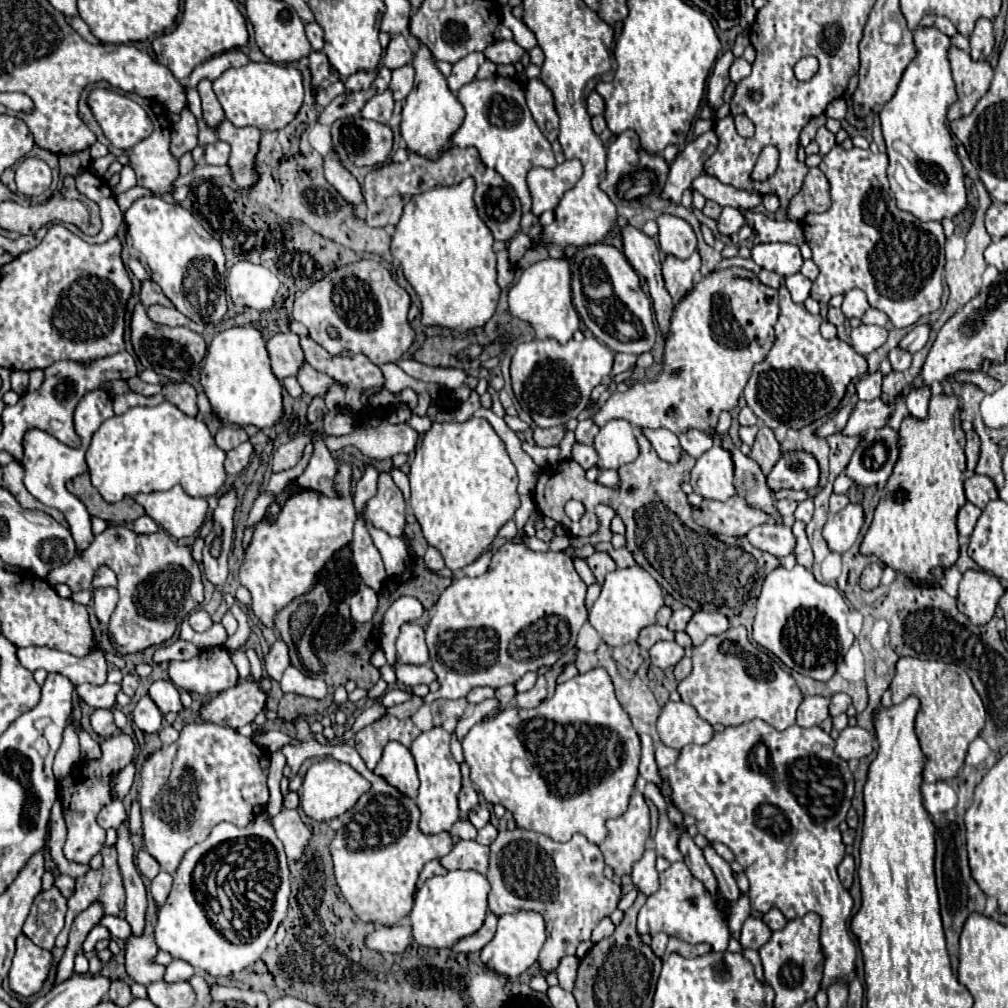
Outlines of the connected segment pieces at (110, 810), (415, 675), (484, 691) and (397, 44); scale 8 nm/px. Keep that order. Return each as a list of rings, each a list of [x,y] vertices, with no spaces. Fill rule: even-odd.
[[[112,800],[112,804],[104,806],[98,814],[98,824],[108,830],[108,828],[118,828],[126,820],[126,810],[120,800]]]
[[[396,664],[396,676],[398,682],[402,682],[408,688],[414,688],[418,684],[432,684],[436,680],[434,670],[428,664],[412,666],[412,664]]]
[[[472,688],[470,690],[470,704],[478,704],[478,702],[492,698],[492,696],[494,696],[492,688]]]
[[[402,34],[392,36],[392,40],[386,48],[386,54],[384,54],[384,66],[394,70],[394,68],[400,68],[400,66],[408,64],[410,60],[412,60],[412,52],[406,44],[406,38]]]

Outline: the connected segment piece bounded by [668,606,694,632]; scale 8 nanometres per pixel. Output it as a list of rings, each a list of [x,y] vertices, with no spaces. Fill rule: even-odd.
[[[684,606],[684,608],[676,610],[676,612],[672,614],[670,622],[668,622],[668,628],[672,628],[672,632],[684,630],[684,628],[686,628],[686,624],[688,624],[688,620],[692,618],[692,614],[694,614],[694,612],[692,612],[688,606]]]

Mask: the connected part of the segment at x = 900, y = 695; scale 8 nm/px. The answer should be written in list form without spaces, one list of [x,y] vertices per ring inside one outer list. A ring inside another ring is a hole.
[[[904,656],[896,664],[890,692],[892,704],[900,704],[910,696],[916,696],[920,700],[920,710],[916,714],[916,736],[926,756],[922,778],[926,782],[954,778],[964,766],[968,744],[980,734],[986,718],[986,708],[978,692],[974,690],[968,674],[956,664]]]

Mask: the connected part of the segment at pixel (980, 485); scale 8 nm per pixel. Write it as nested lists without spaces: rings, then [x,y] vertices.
[[[974,474],[964,482],[964,490],[966,490],[966,500],[982,510],[990,500],[998,500],[998,490],[988,476]]]

